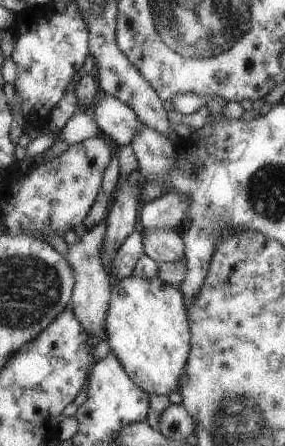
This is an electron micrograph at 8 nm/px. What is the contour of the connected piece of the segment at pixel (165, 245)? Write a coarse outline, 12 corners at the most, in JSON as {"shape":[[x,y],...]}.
{"shape":[[168,229],[141,230],[144,254],[156,263],[185,256],[182,237]]}

